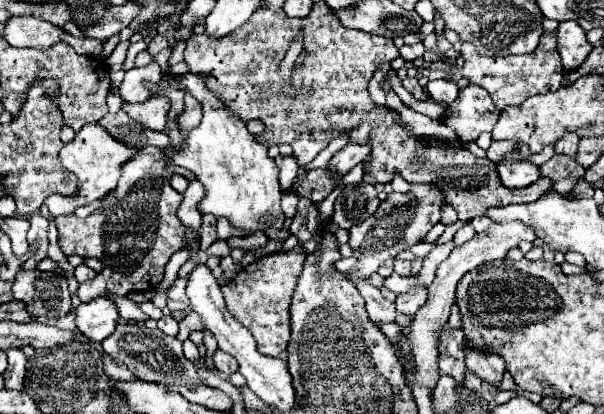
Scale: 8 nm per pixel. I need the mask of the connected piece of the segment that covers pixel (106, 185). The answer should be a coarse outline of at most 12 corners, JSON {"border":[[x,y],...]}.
{"border":[[98,123],[84,125],[60,151],[76,171],[74,197],[48,197],[58,215],[102,199],[136,149]]}

